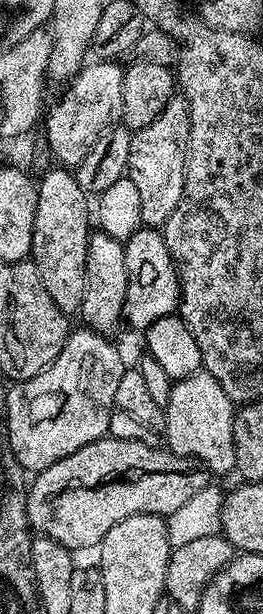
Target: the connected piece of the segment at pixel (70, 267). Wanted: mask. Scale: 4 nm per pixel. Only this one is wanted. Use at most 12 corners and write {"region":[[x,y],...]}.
{"region":[[39,177],[30,258],[66,314],[86,286],[89,193]]}

